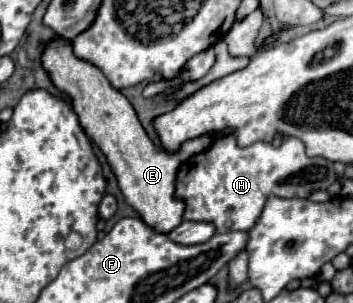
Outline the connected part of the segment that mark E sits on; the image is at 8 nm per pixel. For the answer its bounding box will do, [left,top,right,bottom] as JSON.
[41,36,213,234]

